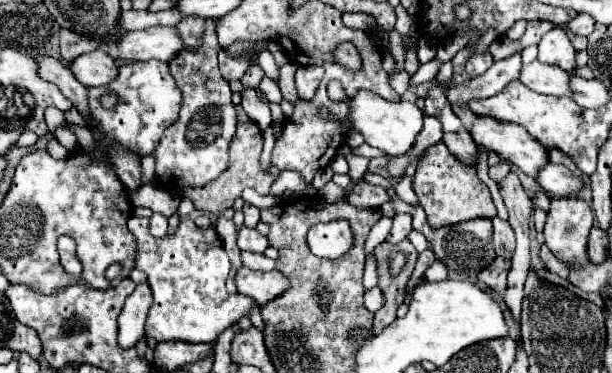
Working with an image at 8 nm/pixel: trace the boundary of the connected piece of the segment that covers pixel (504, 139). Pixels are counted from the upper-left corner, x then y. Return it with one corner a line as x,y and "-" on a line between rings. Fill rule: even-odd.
475,118
473,138
479,146
489,146
493,152
519,166
531,178
537,178
537,172
551,162
549,150
543,148
519,124
495,122
493,118

